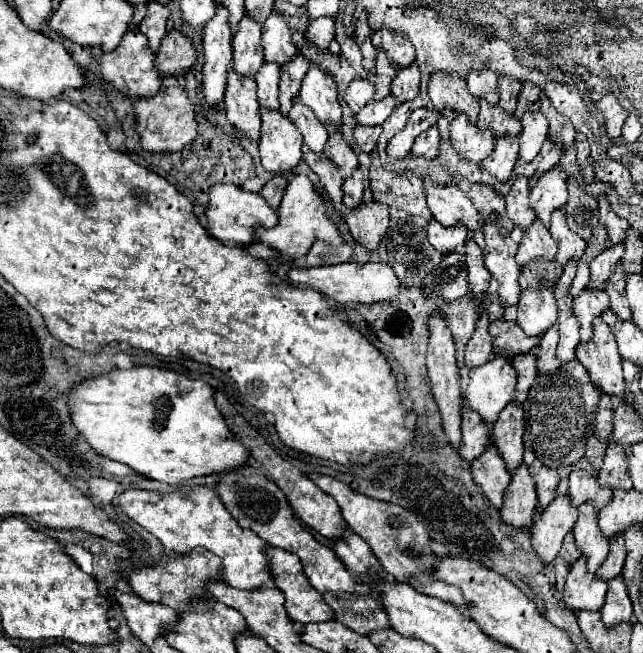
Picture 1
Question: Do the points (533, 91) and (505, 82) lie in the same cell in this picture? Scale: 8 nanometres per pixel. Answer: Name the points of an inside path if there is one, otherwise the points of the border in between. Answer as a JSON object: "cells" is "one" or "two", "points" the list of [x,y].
{"cells":"two","points":[[514,114],[518,103],[518,96],[522,87],[522,83]]}

